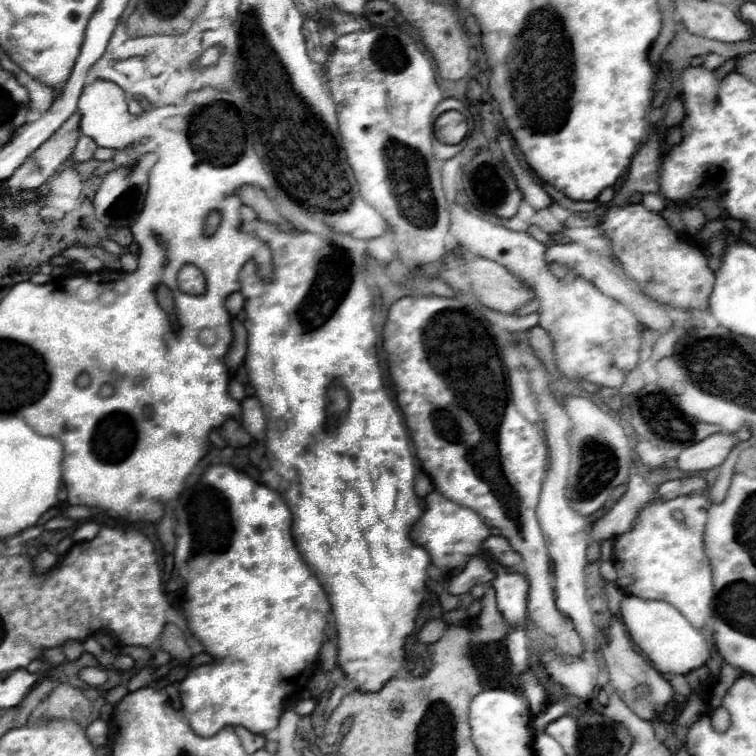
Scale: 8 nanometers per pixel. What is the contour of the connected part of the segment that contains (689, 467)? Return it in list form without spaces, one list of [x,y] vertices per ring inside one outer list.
[[[748,427],[736,431],[736,433],[716,433],[706,437],[704,441],[686,447],[678,457],[678,469],[696,473],[696,471],[708,471],[712,467],[718,467],[728,453],[742,441],[748,441],[752,437],[752,431]]]

